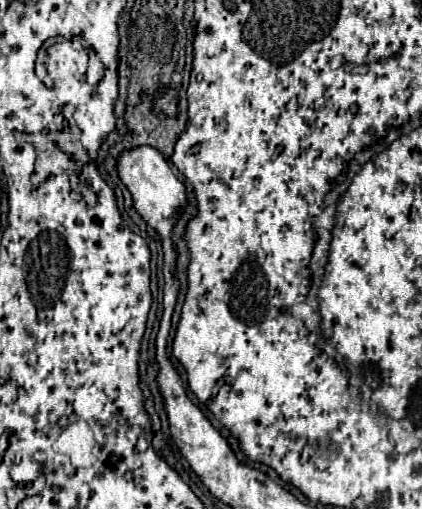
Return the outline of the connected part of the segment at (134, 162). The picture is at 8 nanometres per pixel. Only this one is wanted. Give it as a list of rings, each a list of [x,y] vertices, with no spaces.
[[[139,146],[135,150],[123,152],[123,156],[119,158],[117,172],[119,172],[119,178],[123,180],[123,184],[129,188],[129,192],[133,196],[133,206],[137,208],[137,212],[143,216],[143,220],[149,226],[153,226],[159,232],[165,258],[177,258],[171,234],[173,234],[175,222],[179,220],[179,214],[183,212],[183,208],[187,204],[185,184],[175,178],[167,160],[161,156],[159,150],[155,150],[151,146]]]

